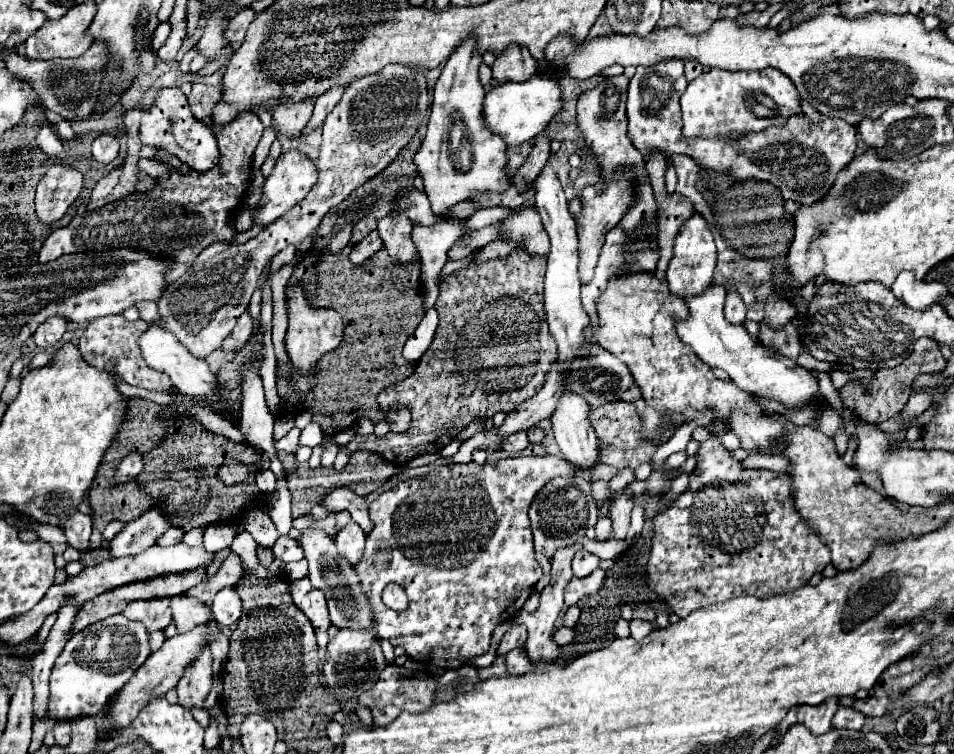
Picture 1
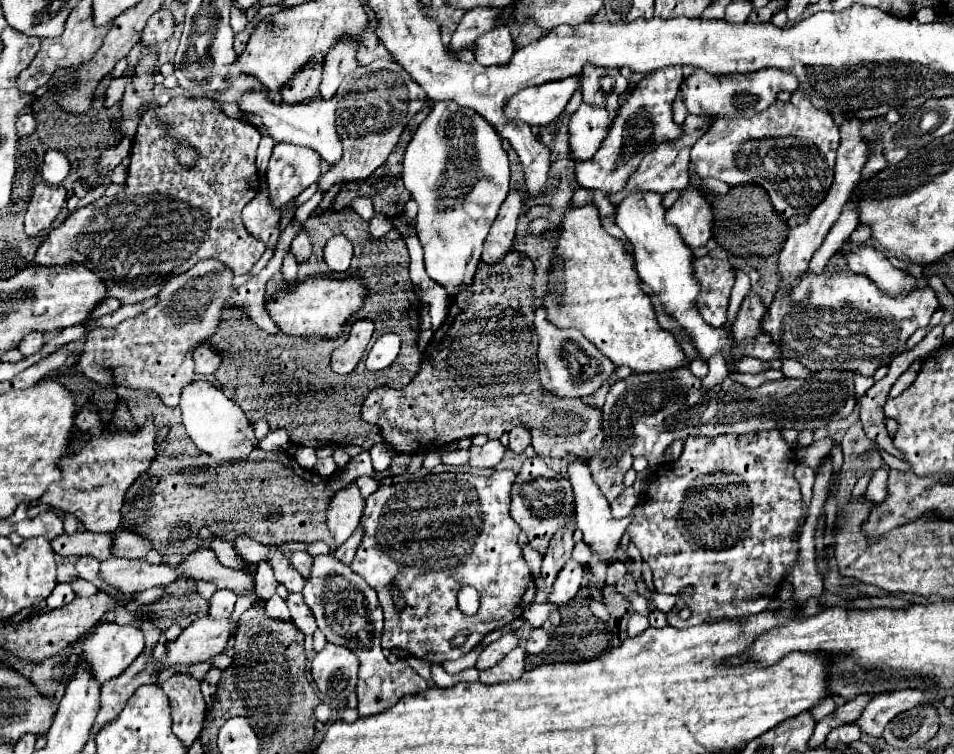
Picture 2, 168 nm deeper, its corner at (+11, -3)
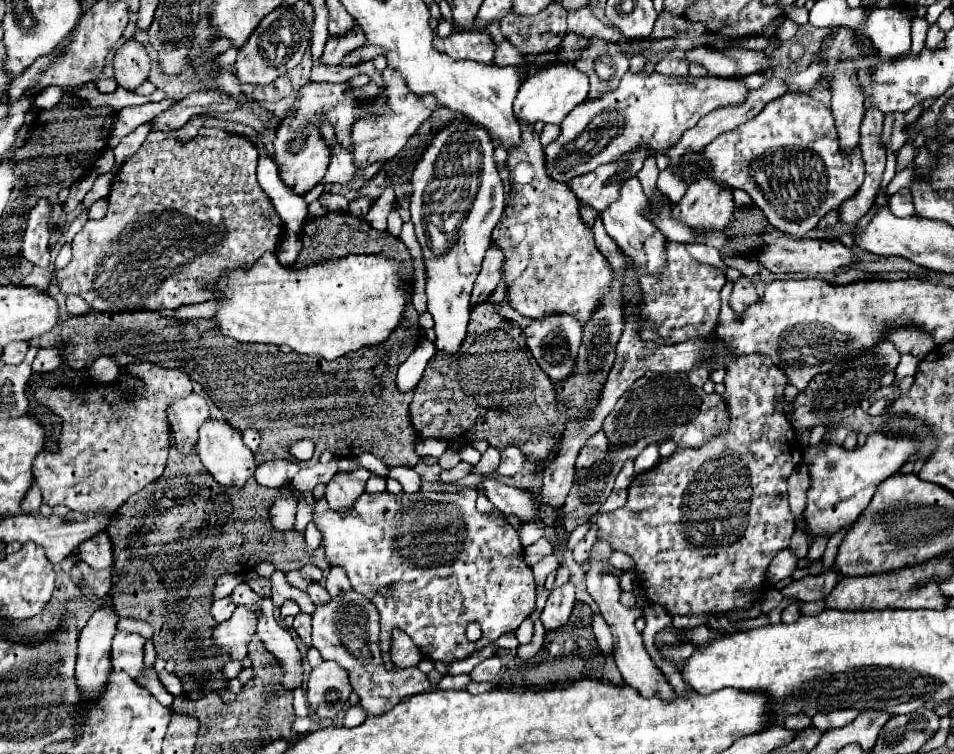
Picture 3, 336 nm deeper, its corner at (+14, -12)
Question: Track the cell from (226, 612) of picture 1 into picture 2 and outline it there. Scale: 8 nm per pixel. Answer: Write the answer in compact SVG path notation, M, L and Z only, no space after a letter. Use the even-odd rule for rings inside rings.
M219 589L213 597L211 597L211 607L209 607L209 615L213 619L221 619L221 617L229 617L233 613L233 607L235 607L235 601L237 601L237 595L233 591L227 591L227 589Z

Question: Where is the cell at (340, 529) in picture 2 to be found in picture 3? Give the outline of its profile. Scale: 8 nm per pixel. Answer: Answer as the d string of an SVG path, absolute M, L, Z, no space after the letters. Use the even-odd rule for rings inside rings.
M358 466L350 474L336 474L334 480L326 488L326 502L330 504L330 510L342 514L352 508L352 504L364 494L364 484L372 476L366 468Z

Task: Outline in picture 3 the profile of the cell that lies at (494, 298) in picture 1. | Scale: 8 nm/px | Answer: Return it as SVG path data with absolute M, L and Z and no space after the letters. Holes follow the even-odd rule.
M490 300L472 306L468 334L456 354L436 352L430 358L408 412L418 440L442 438L448 444L486 440L496 450L516 444L532 464L548 460L566 428L564 404L526 348L524 330L502 318Z

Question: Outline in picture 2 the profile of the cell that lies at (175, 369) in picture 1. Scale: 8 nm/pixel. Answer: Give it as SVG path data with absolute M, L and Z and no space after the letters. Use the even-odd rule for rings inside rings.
M193 381L181 393L181 411L183 423L193 439L193 443L203 451L209 453L219 463L235 463L249 457L249 453L257 447L257 439L253 435L253 427L247 421L245 413L223 395L223 391L215 389L207 381Z

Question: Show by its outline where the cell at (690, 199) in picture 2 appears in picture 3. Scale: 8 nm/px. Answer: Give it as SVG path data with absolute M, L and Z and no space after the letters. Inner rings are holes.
M702 176L692 182L684 198L672 208L672 220L696 234L724 230L734 212L732 190Z

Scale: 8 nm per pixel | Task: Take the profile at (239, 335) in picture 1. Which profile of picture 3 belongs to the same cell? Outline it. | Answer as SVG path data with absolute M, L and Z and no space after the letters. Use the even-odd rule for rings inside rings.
M150 362L128 366L130 374L144 378L146 388L134 396L120 394L114 386L102 386L96 382L88 382L80 390L68 388L38 388L36 400L48 406L52 412L62 416L62 434L58 440L58 454L40 452L34 460L36 484L42 490L42 498L48 506L68 506L76 512L116 512L132 494L140 492L150 482L158 480L166 466L168 456L168 420L166 406L174 398L184 398L192 392L192 378L182 370L166 370Z

